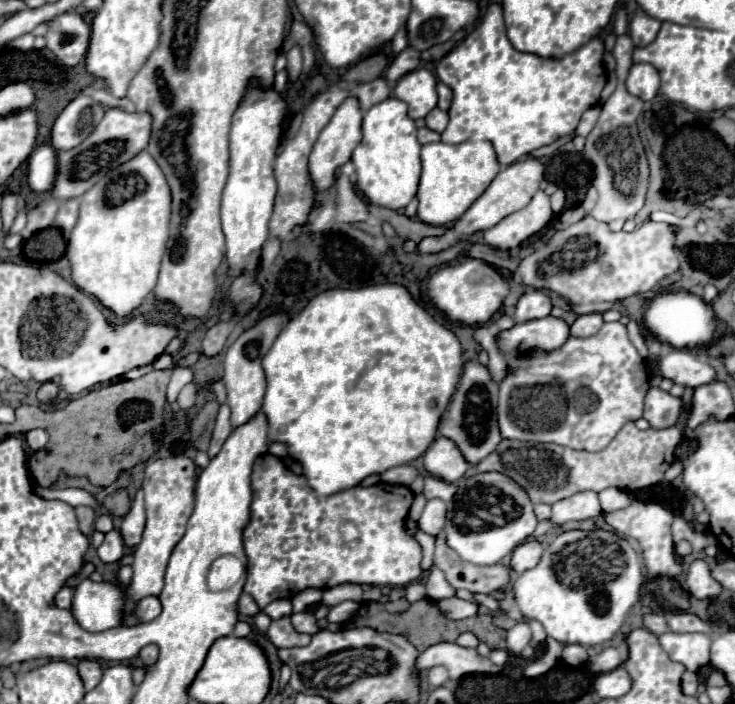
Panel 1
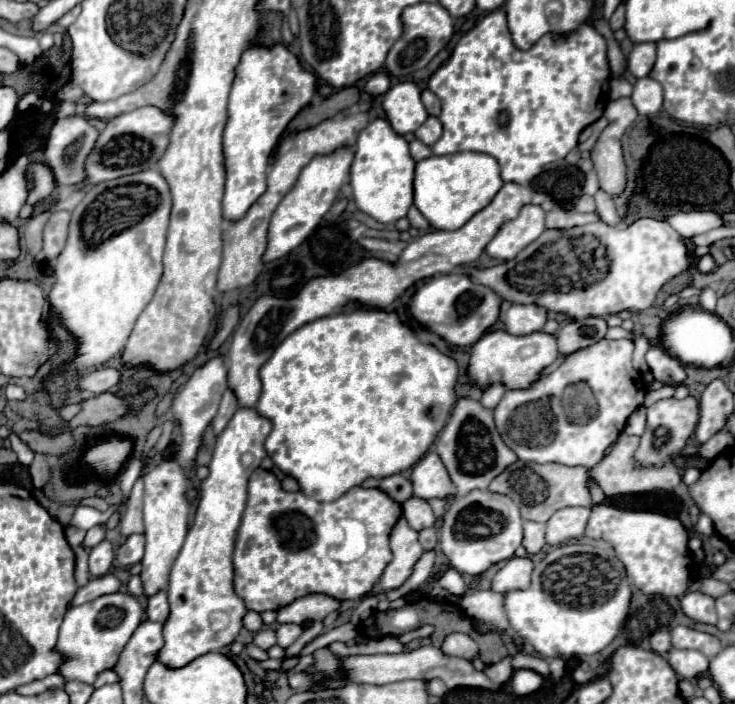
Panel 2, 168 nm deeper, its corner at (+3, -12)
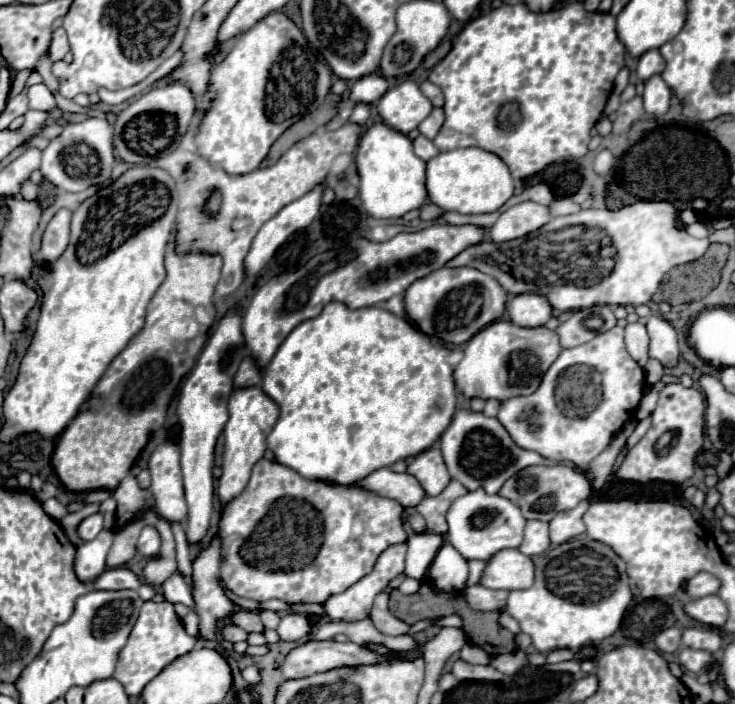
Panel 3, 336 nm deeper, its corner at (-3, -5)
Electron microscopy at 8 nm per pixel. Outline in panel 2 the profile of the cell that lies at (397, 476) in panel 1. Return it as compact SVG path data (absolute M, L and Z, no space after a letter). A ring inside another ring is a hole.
M393 474L393 476L387 476L381 480L381 486L379 486L383 492L387 492L393 500L397 500L399 504L405 502L411 494L413 494L413 486L411 482L401 476L401 474Z

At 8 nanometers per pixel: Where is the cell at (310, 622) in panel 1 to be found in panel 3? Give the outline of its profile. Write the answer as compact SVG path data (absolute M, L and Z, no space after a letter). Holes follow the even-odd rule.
M289 613L289 615L281 617L281 623L277 627L277 633L281 635L283 641L299 641L299 639L307 637L309 631L311 631L311 625L309 625L307 617L301 613Z

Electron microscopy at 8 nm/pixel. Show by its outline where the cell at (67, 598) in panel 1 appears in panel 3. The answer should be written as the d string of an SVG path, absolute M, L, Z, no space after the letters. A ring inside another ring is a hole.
M115 567L115 569L105 569L93 583L91 589L139 589L141 581L139 577L125 569L125 567Z

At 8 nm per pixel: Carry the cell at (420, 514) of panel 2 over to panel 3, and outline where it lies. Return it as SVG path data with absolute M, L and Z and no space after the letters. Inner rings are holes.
M389 467L377 469L363 481L357 481L367 491L397 499L403 507L417 507L425 499L425 489L409 473L395 473Z

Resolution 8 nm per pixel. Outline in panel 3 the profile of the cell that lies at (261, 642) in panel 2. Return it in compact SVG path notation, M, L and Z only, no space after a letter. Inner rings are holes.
M237 609L237 611L231 615L231 621L233 621L235 625L239 625L241 629L245 629L247 633L263 633L263 631L265 631L263 623L259 621L259 615L257 615L257 613L251 613L251 611Z

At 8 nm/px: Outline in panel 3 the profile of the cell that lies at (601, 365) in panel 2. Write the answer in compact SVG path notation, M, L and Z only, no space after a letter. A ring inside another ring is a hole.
M615 327L579 347L563 349L545 373L539 389L531 395L503 401L497 419L519 447L537 451L553 461L569 459L585 471L589 461L609 445L623 423L633 419L643 391L645 373L629 355L623 329Z

